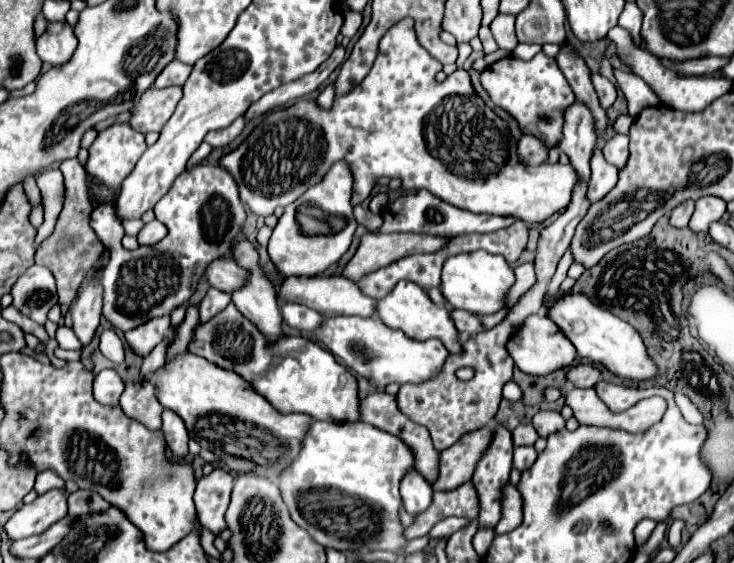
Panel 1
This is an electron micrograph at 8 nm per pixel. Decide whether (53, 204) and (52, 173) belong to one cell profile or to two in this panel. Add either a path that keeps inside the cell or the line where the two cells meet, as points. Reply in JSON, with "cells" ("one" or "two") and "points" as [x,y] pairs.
{"cells":"one","points":[[52,189]]}

